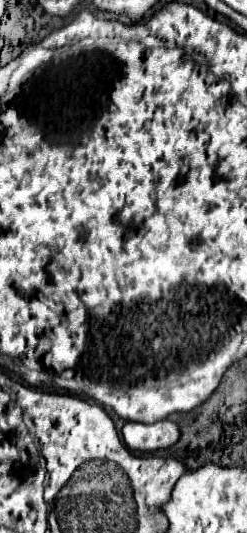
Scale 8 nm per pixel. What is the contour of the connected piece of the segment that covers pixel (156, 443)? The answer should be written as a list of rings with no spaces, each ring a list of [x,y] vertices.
[[[163,419],[157,423],[133,423],[129,421],[123,427],[123,439],[129,449],[135,451],[157,451],[167,449],[179,441],[179,425]]]

